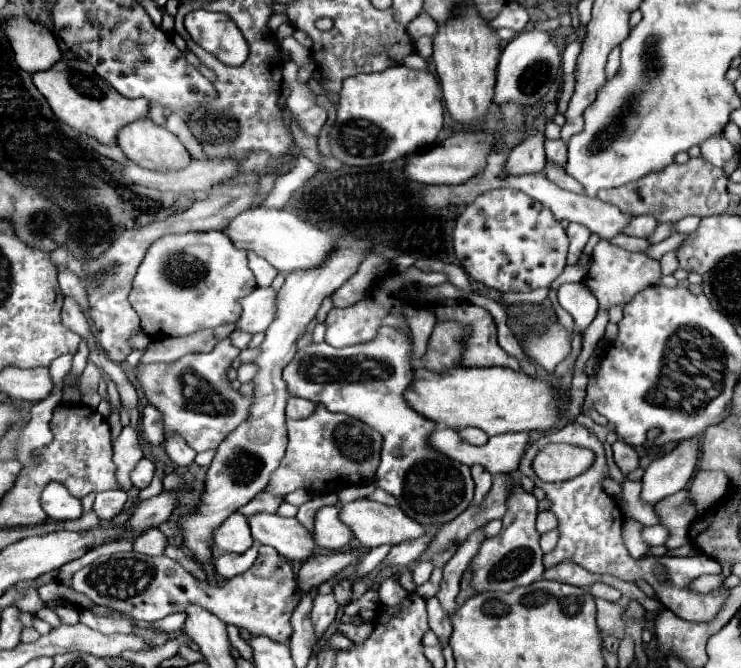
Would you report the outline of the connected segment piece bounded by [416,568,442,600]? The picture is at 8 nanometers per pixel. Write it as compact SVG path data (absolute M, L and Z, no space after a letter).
M434 568L430 580L428 580L426 584L418 586L418 588L416 588L416 594L418 594L420 598L424 598L424 600L432 598L432 596L436 594L436 590L440 588L440 578L442 578L442 570L440 570L440 568Z

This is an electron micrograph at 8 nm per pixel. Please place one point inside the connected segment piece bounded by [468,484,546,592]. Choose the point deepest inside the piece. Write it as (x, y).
(512, 558)

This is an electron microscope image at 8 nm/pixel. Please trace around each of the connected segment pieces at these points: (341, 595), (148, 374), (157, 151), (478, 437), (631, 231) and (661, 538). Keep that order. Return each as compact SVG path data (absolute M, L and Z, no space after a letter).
M340 580L340 582L336 582L334 584L334 598L336 598L336 602L340 604L340 606L344 606L344 604L348 604L348 600L350 600L350 596L352 596L352 584L348 582L348 580Z
M228 338L218 342L208 354L188 354L170 364L140 364L134 368L138 384L148 402L164 414L166 434L178 432L196 452L218 448L218 444L248 418L252 396L242 396L230 388L226 370L240 354Z
M142 118L140 122L132 122L132 126L124 126L124 130L120 130L118 134L118 142L116 142L124 154L138 166L148 168L148 170L182 170L192 162L190 152L182 146L182 142L178 140L178 136L174 136L172 132L168 132L164 126L154 124L150 118Z
M468 426L468 428L458 428L456 432L458 432L466 442L476 444L476 446L480 446L480 444L488 442L488 436L486 436L480 428L472 428L472 426Z
M636 216L636 218L632 218L632 222L628 224L628 228L624 228L624 234L648 238L648 236L654 232L656 226L658 226L656 218L652 218L652 216Z
M650 526L650 528L644 528L644 540L650 544L650 546L662 546L666 540L668 540L668 528L666 526Z

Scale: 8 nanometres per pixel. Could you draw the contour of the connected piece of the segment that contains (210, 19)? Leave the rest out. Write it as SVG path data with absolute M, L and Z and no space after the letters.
M196 10L186 14L184 24L192 40L206 52L214 54L220 62L240 66L248 58L248 42L226 14Z

